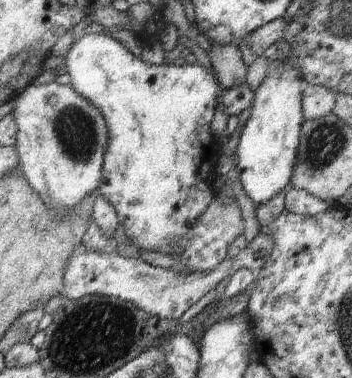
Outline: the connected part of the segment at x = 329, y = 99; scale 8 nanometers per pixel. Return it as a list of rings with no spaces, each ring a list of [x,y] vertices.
[[[305,84],[301,95],[304,120],[318,119],[332,112],[336,103],[334,91],[323,85]]]

